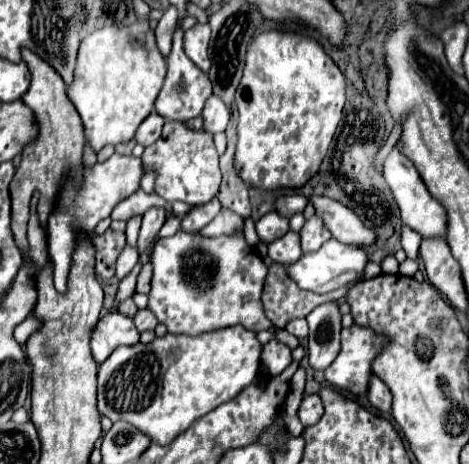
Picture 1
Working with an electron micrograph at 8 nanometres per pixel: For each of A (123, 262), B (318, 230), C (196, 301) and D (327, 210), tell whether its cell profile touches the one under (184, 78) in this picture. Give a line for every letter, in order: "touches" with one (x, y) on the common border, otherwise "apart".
A: apart
B: apart
C: apart
D: apart

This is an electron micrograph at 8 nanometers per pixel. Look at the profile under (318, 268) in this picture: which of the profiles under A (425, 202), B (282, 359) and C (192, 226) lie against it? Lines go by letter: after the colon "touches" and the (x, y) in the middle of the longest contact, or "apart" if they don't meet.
A: apart
B: apart
C: apart

